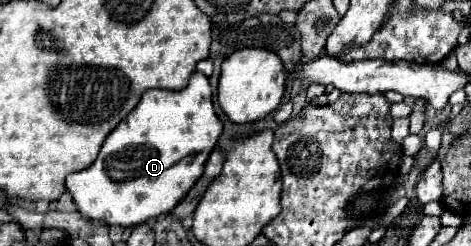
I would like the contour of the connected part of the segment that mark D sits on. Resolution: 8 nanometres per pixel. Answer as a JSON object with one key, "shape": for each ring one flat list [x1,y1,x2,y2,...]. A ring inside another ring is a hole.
{"shape":[[199,71,191,75,189,85,181,91,149,89,143,93,139,105,129,113,129,117,125,117,117,129,109,133,97,161,83,171,67,175,67,191,73,195,77,211,107,225,133,227,175,209,191,191,191,185,195,185,195,181,203,175,205,161,223,133,223,123,215,113,211,97,209,79]]}

